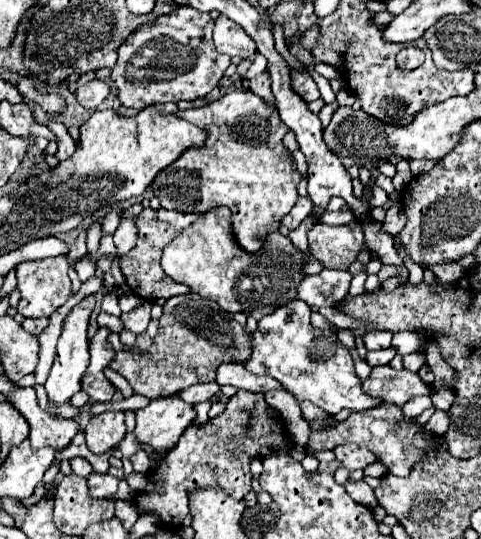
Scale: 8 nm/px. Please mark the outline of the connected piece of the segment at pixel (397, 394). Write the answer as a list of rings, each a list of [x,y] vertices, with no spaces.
[[[389,365],[373,367],[369,377],[361,383],[361,389],[371,397],[381,397],[387,403],[397,407],[405,405],[409,399],[417,395],[431,395],[431,387],[427,387],[417,373],[407,369],[395,371]]]

